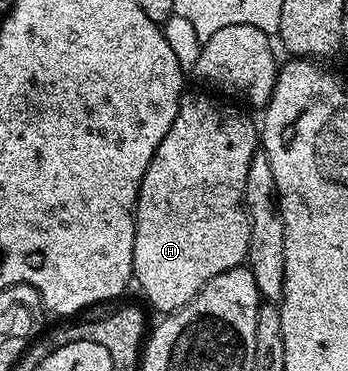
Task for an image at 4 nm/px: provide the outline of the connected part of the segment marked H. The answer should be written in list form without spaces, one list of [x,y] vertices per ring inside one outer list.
[[[184,94],[179,101],[179,112],[161,145],[157,145],[157,153],[153,153],[153,161],[149,161],[149,169],[145,169],[145,177],[139,186],[139,196],[135,202],[135,240],[133,241],[133,279],[143,290],[143,295],[159,310],[159,313],[180,311],[192,297],[200,291],[217,273],[225,273],[229,269],[240,266],[247,258],[247,246],[251,240],[251,223],[247,219],[247,208],[243,201],[245,193],[245,177],[249,177],[249,161],[253,161],[257,150],[257,123],[247,115],[242,115],[230,102],[222,98],[210,99],[207,95]]]

